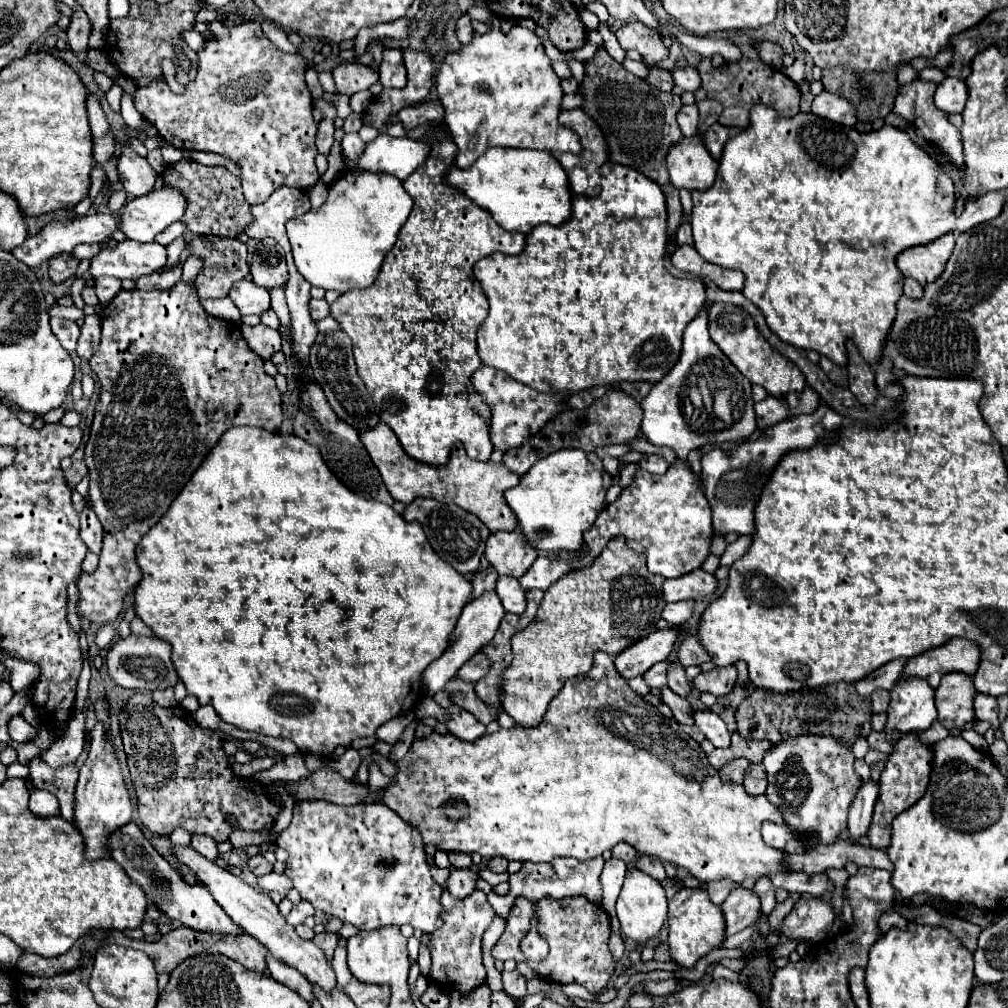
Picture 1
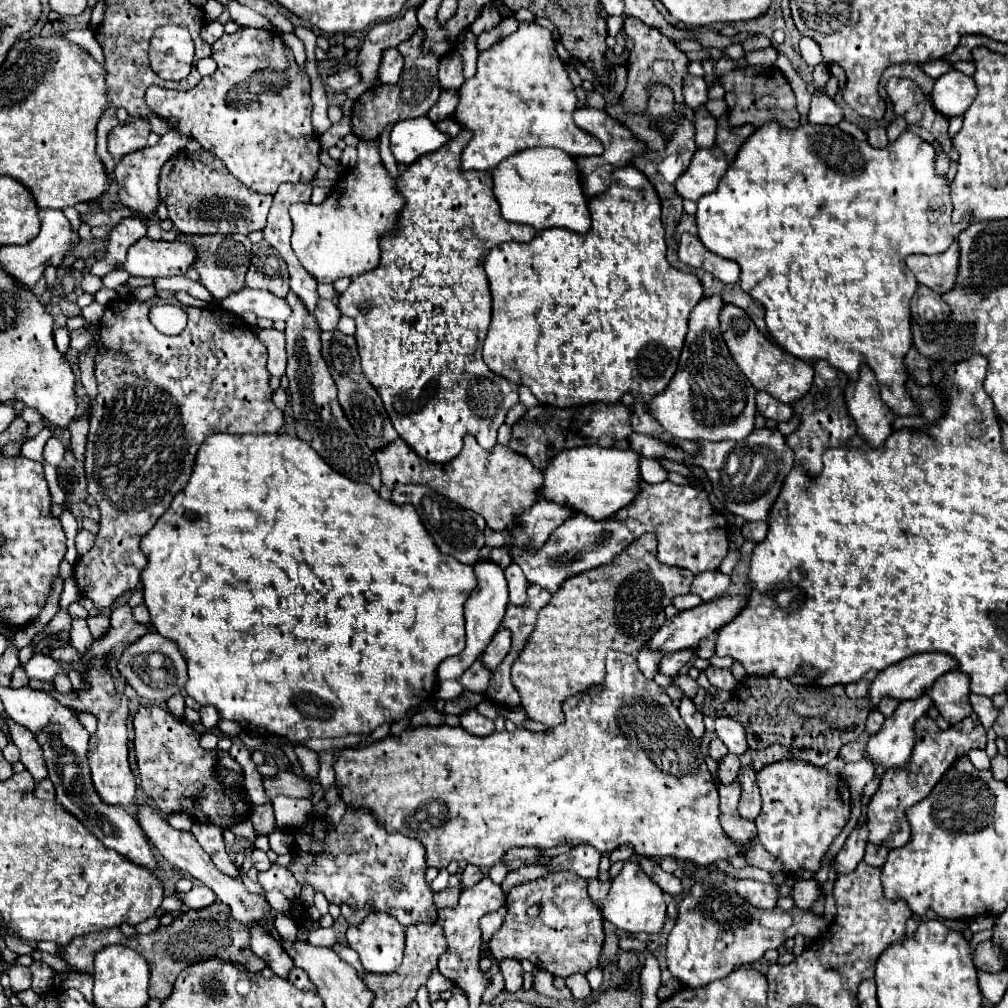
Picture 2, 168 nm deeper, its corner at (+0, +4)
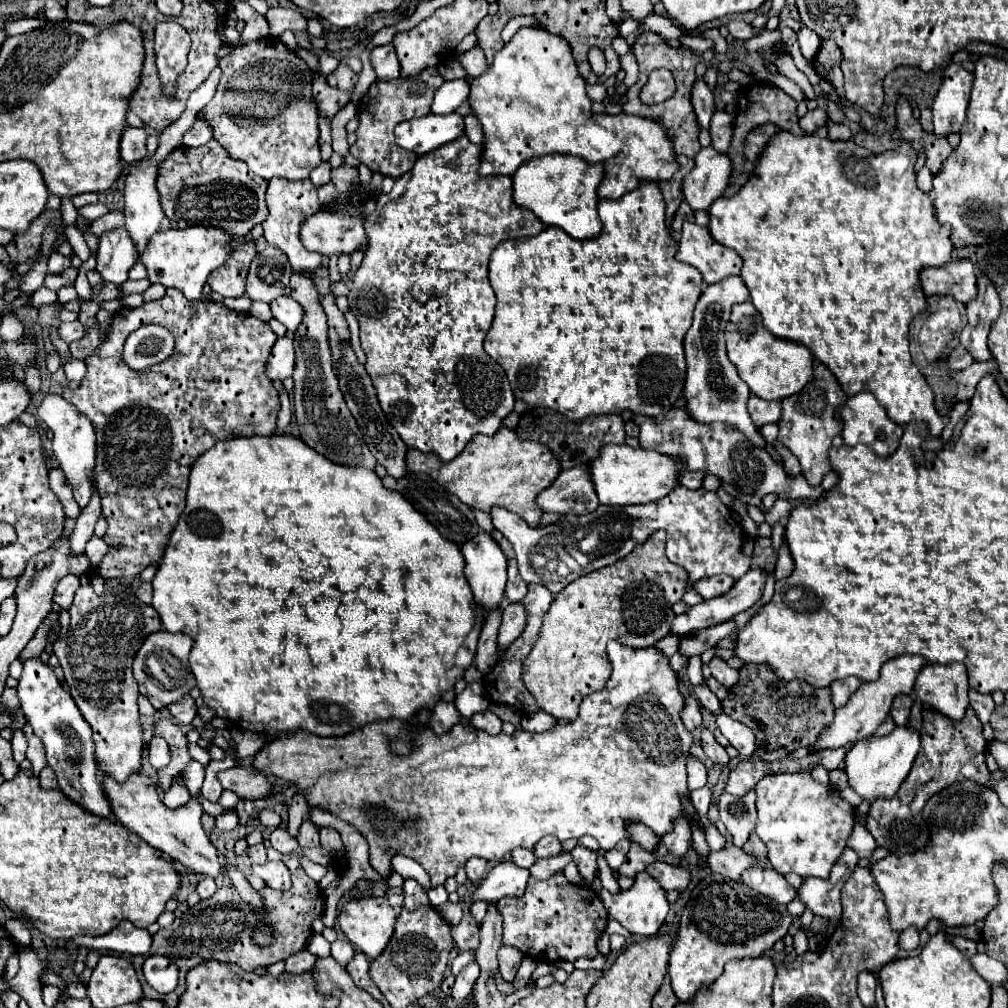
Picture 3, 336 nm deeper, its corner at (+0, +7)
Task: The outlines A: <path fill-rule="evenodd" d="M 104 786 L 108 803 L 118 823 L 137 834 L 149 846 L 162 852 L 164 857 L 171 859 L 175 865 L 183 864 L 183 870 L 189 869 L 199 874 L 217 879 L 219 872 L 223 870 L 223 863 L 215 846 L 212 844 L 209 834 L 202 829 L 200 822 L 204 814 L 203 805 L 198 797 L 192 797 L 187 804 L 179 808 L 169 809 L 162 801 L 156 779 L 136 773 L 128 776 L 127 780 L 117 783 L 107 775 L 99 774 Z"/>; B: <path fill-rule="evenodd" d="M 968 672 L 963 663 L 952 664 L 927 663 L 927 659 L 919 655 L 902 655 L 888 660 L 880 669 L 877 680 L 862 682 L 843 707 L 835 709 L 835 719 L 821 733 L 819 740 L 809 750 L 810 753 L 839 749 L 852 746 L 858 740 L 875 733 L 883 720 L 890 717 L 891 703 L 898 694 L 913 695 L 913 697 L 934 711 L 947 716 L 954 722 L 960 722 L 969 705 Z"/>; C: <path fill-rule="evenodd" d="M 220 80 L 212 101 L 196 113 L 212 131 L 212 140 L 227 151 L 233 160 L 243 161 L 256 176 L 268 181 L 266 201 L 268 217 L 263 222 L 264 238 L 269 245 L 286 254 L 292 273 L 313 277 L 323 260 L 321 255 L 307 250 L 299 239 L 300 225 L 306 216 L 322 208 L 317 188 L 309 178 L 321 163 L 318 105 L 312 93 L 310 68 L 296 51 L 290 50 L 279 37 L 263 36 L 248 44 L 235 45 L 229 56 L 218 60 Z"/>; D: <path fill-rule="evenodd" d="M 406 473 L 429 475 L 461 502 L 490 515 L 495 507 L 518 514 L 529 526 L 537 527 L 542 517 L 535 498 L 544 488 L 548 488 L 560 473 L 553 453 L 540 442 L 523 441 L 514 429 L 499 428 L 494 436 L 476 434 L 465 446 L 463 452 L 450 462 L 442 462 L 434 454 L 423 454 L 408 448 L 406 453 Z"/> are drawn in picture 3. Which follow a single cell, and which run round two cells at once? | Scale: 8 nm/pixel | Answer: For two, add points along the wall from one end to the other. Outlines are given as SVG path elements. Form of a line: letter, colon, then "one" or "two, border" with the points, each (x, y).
A: one
B: two, border (927, 664), (916, 675), (912, 688), (913, 694)
C: two, border (308, 178), (289, 180), (278, 176), (267, 180)
D: one

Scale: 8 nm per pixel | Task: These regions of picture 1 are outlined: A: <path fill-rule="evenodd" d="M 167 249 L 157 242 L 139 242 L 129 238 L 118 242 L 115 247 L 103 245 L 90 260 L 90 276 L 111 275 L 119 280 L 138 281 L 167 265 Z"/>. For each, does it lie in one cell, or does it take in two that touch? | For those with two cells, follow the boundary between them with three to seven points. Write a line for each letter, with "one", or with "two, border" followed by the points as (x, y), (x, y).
A: one

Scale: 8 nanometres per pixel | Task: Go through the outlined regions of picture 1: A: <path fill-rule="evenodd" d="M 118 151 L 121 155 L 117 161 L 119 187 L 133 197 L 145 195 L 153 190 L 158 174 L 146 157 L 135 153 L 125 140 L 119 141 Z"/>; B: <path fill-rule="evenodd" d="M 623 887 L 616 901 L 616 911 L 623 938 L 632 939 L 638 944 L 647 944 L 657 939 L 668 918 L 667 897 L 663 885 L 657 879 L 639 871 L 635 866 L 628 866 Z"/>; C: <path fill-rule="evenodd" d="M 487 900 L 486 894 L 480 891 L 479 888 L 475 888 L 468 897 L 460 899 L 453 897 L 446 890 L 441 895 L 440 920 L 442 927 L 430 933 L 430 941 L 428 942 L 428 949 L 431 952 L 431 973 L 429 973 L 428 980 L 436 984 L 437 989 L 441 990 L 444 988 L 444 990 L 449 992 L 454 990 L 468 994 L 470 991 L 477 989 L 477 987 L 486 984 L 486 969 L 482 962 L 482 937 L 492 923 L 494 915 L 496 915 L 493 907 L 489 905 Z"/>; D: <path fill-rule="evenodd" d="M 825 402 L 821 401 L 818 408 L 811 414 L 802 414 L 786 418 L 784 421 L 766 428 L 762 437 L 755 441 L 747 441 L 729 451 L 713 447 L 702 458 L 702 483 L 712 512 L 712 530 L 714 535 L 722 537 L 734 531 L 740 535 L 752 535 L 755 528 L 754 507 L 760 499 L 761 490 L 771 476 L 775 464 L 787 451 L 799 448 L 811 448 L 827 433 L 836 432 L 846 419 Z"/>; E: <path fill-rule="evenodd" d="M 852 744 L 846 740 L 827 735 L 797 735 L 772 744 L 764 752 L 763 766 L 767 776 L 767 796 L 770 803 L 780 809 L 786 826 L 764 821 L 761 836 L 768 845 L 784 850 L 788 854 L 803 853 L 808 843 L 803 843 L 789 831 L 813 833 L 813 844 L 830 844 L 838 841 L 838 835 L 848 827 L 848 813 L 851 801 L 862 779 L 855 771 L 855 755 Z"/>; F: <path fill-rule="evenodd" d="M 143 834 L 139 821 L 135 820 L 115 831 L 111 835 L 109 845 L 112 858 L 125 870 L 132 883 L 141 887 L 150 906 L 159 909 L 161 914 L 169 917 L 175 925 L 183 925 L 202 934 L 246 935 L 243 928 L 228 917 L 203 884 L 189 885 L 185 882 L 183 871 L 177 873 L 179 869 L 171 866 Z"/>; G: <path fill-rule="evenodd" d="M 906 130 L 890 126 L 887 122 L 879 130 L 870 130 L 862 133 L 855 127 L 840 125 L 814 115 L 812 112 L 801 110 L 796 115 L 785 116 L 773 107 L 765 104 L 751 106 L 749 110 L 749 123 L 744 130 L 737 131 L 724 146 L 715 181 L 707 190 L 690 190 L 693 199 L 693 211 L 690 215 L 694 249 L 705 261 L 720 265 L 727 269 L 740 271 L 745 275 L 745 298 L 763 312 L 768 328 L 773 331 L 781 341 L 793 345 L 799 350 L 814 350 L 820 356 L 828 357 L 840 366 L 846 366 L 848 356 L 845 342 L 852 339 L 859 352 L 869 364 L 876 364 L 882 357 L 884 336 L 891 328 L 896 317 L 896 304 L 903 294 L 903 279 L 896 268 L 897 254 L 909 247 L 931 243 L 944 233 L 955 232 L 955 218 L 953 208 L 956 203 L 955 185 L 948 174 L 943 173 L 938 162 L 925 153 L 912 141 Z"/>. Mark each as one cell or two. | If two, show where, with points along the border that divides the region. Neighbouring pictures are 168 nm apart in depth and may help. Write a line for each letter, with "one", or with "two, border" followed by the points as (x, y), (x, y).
A: one
B: one
C: one
D: one
E: one
F: one
G: one

